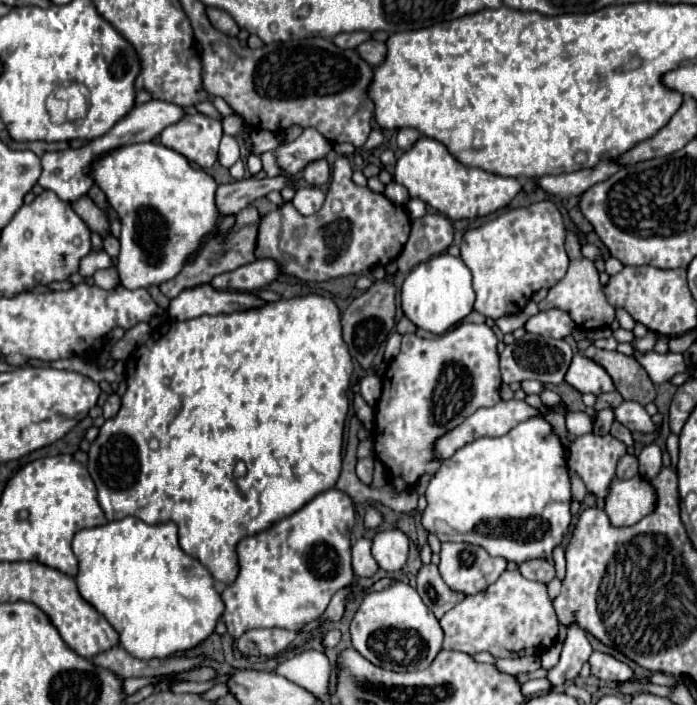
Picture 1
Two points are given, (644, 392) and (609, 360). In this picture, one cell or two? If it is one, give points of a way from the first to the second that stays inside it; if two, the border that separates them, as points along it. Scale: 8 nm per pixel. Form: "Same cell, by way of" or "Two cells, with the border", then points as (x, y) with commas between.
Same cell, by way of (629, 373)

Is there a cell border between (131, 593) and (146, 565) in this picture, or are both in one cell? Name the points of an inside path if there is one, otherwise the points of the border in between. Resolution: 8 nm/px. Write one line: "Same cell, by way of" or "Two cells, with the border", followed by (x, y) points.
Same cell, by way of (143, 580)

